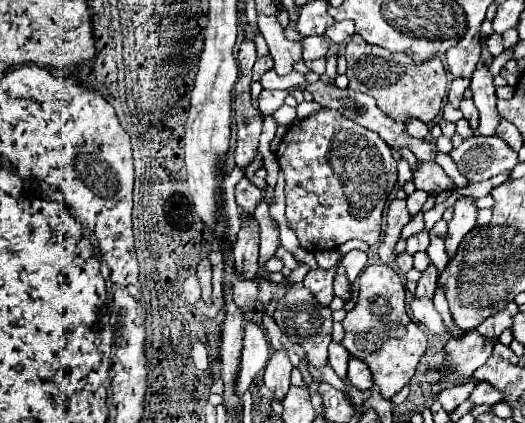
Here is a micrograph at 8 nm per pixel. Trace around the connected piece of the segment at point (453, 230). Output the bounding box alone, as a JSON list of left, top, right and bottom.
[446,197,478,257]

